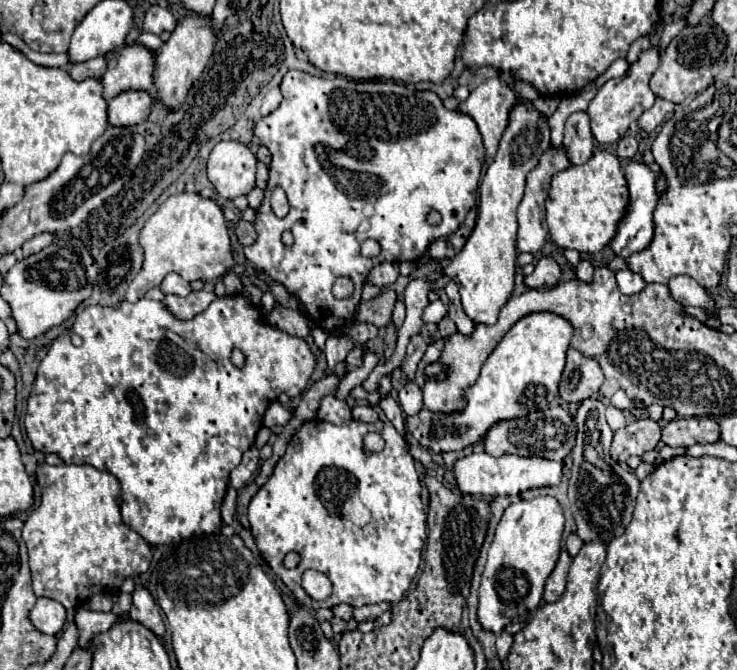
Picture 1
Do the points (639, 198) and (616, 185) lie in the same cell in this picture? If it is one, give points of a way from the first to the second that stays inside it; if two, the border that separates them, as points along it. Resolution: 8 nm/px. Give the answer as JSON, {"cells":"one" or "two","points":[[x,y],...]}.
{"cells":"two","points":[[609,246],[612,243],[613,237],[617,234],[617,225],[620,225],[621,217],[625,216],[629,206],[629,188],[623,166]]}

